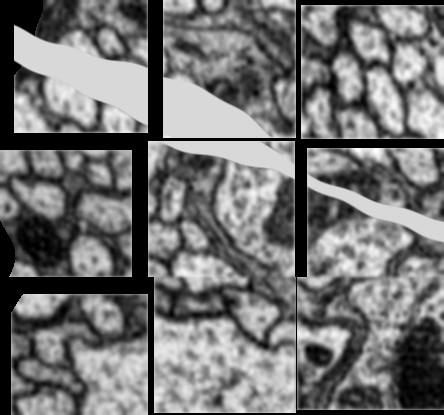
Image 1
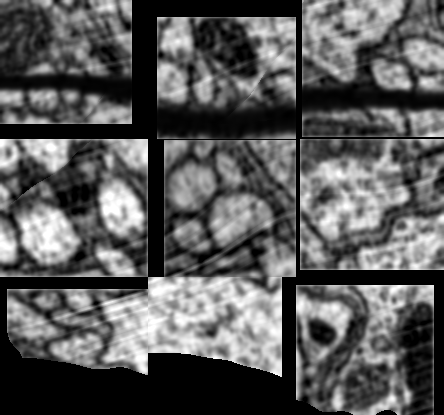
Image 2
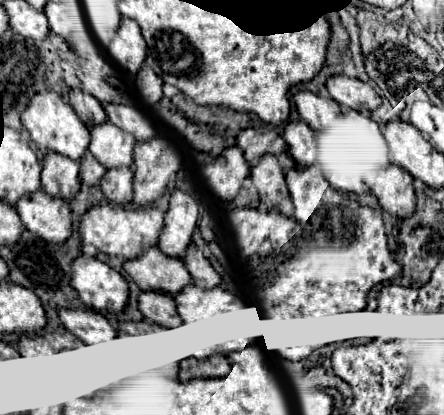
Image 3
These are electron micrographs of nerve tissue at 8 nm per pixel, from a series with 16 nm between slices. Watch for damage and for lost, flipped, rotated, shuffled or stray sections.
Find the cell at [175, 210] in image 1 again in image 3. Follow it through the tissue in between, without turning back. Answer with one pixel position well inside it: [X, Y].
[182, 218]

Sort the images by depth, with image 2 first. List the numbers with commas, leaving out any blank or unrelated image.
2, 1, 3

